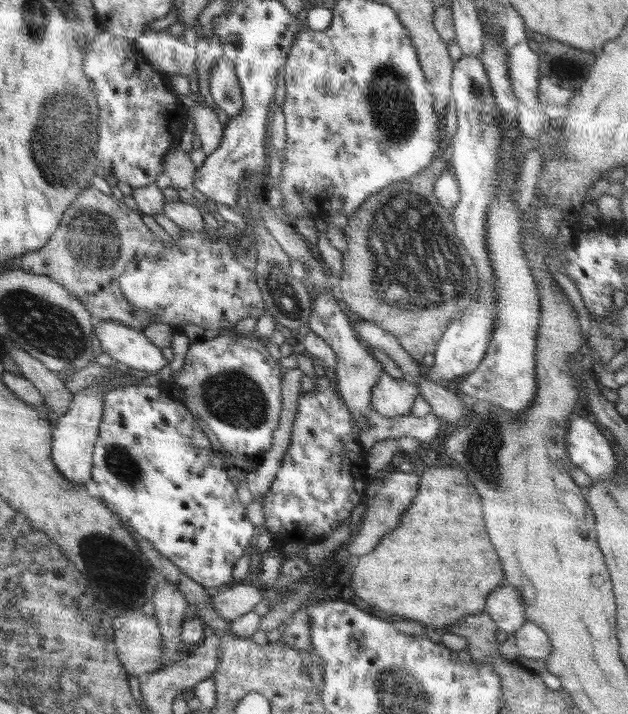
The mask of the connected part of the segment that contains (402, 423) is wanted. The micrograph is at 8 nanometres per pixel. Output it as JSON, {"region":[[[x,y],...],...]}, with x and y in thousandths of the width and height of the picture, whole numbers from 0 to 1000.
{"region":[[[589,569],[586,581],[583,581],[583,595],[580,595],[576,605],[572,606],[572,616],[586,633],[599,619],[621,616],[621,613],[629,618],[632,613],[662,613],[662,616],[669,616],[670,619],[685,618],[688,613],[697,611],[702,598],[701,590],[688,578],[672,585],[653,580],[637,581],[634,584],[611,584]]]}

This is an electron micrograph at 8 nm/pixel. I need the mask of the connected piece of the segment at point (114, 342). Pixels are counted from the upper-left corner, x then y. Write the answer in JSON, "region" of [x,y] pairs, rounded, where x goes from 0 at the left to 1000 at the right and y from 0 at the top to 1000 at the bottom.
{"region":[[[151,450],[146,468],[154,471],[164,493],[221,525],[252,524],[269,508],[256,487],[245,483],[228,465],[191,451]]]}

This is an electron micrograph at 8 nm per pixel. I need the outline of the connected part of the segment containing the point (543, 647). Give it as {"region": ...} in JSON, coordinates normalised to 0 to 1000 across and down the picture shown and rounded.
{"region":[[[836,871],[815,888],[822,908],[831,922],[844,924],[869,924],[879,910],[879,902],[860,877],[847,871]]]}

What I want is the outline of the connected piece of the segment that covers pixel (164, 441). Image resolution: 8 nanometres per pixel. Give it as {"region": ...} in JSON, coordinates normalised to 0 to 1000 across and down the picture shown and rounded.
{"region":[[[210,538],[188,541],[185,545],[172,546],[166,552],[166,569],[162,569],[162,591],[158,594],[158,609],[151,619],[146,637],[146,672],[156,679],[164,702],[170,710],[189,720],[189,725],[209,741],[217,751],[229,754],[256,779],[268,782],[274,791],[287,797],[307,815],[325,821],[328,825],[346,822],[355,825],[376,815],[369,801],[379,783],[382,783],[395,765],[400,762],[406,746],[406,737],[392,723],[392,713],[387,703],[382,703],[376,681],[365,672],[358,660],[355,643],[347,640],[344,632],[338,629],[338,622],[331,612],[315,597],[312,584],[296,571],[296,567],[285,559],[272,553],[269,543],[256,545],[248,541],[232,541],[226,538]]]}

